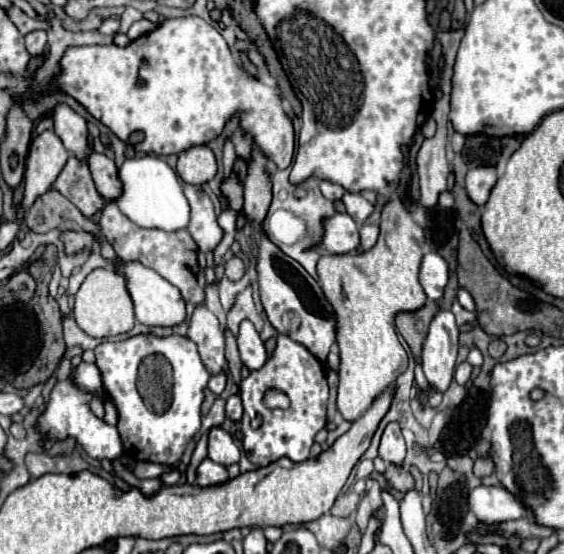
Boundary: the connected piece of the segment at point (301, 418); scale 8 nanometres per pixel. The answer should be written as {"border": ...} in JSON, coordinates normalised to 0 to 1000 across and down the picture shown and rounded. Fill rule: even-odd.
{"border":[[[496,603],[486,643],[457,668],[447,668],[440,682],[426,690],[426,715],[433,733],[429,751],[429,805],[443,834],[454,841],[475,841],[504,823],[521,834],[539,834],[550,827],[550,809],[557,787],[578,769],[578,733],[582,733],[582,690],[571,653],[535,621]],[[475,700],[493,700],[511,711],[514,736],[472,736],[465,718]]]}

